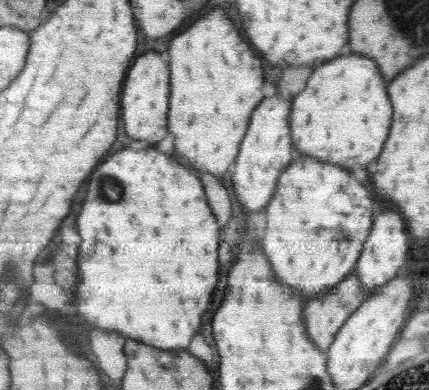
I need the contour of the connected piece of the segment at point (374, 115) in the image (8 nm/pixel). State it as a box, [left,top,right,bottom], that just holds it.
[290,50,392,170]

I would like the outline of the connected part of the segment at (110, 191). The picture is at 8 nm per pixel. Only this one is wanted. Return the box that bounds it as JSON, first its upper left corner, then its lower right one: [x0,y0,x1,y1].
[74,146,220,350]

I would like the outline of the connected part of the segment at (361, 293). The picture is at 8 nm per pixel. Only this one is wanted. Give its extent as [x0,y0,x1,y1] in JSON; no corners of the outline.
[302,272,367,351]

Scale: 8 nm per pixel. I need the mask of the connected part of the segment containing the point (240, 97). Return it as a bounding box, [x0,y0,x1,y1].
[167,8,262,179]

